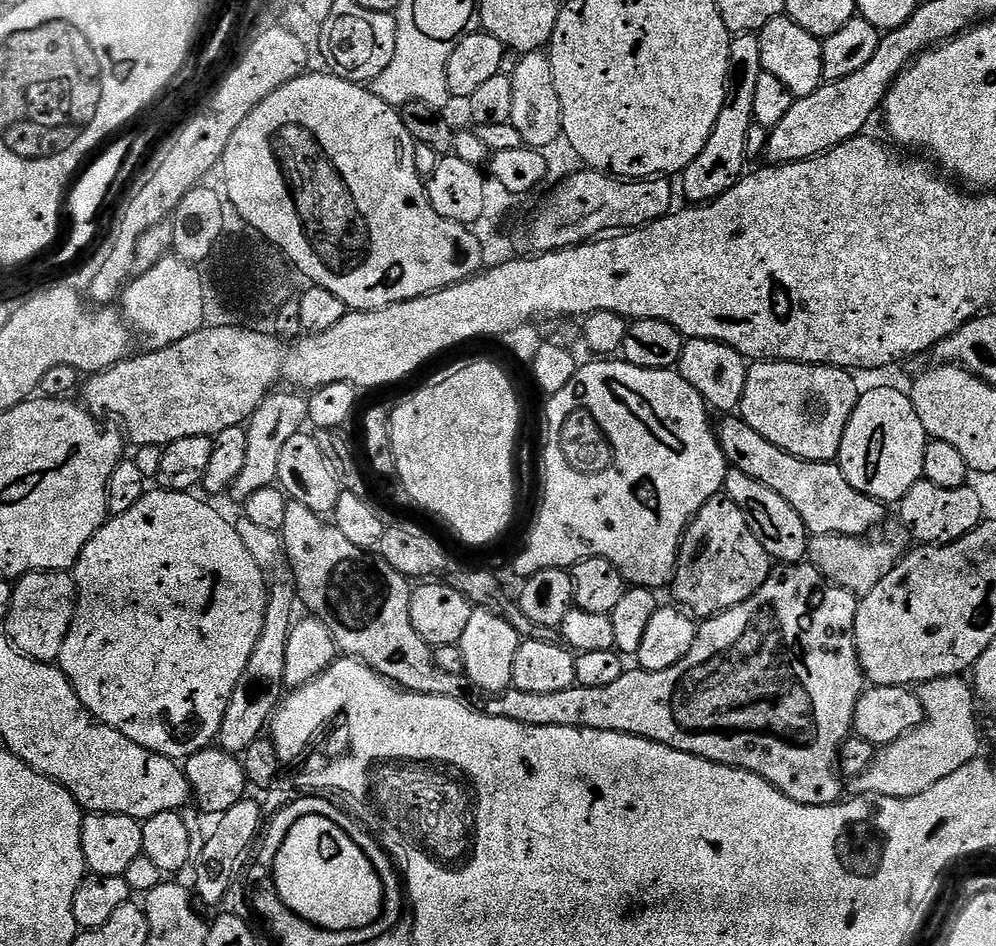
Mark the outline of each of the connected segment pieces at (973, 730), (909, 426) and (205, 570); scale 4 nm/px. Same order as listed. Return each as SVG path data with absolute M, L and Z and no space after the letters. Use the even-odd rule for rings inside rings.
M963 679L930 680L919 689L926 719L916 731L909 732L890 745L892 756L881 755L868 768L866 779L869 793L901 798L917 796L977 759L976 751L980 748L980 728L976 725L978 704L973 689L969 685L967 688L960 680Z
M872 388L856 401L856 409L844 431L840 443L838 463L846 482L863 496L879 500L885 506L895 505L923 477L922 458L930 437L924 431L922 422L912 405L912 397L907 391L899 392L896 388Z
M157 487L155 491L145 491L144 497L134 506L130 506L126 514L118 514L105 520L94 538L86 542L74 569L78 593L76 617L66 634L58 667L71 682L72 689L78 694L84 707L101 724L109 724L114 730L126 734L130 742L138 742L138 746L146 750L183 762L197 752L204 751L217 739L227 707L230 706L231 696L250 662L250 656L263 628L270 584L264 581L265 569L261 568L254 554L250 554L246 542L242 542L235 523L231 519L228 521L218 509L211 508L207 499L199 500L192 492L169 492L162 487Z

